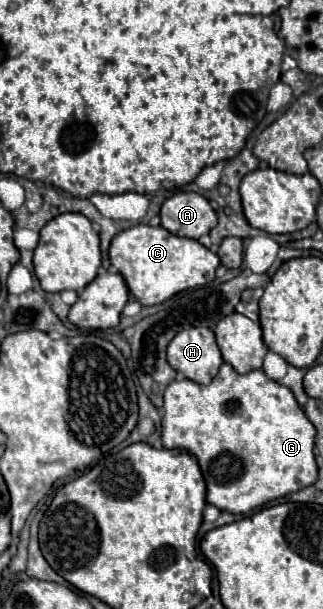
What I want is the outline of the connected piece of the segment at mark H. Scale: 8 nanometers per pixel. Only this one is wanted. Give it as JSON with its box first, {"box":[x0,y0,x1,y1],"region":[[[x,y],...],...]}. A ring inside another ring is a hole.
{"box":[168,328,222,384],"region":[[[208,328],[180,330],[168,344],[168,364],[192,382],[210,384],[222,366],[214,332]]]}

